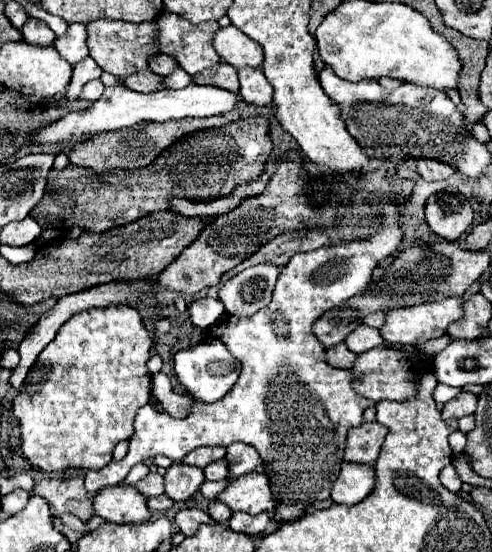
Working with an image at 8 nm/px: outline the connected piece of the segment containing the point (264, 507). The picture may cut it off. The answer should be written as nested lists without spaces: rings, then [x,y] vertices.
[[[255,471],[231,481],[229,487],[217,499],[229,505],[231,511],[245,511],[251,515],[275,509],[269,477],[265,477],[265,473]]]

